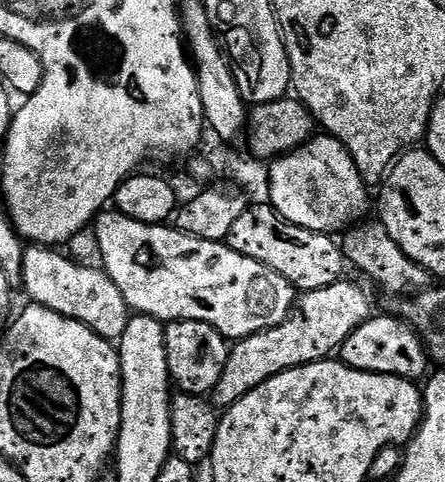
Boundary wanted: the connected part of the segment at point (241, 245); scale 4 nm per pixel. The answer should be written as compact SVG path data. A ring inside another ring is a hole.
M269 204L247 205L245 212L228 231L225 243L240 252L240 256L248 256L248 260L256 260L280 272L280 276L292 283L298 292L328 288L343 281L342 269L348 266L341 245L331 235L312 232L308 228L285 222Z

